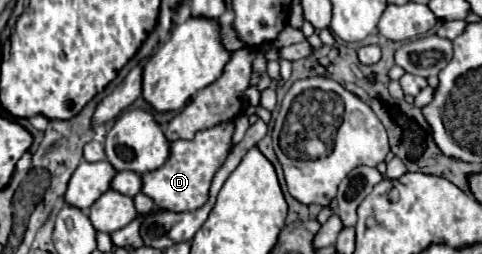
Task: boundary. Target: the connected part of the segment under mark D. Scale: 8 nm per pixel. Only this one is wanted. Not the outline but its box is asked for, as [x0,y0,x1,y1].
[142,121,234,211]

